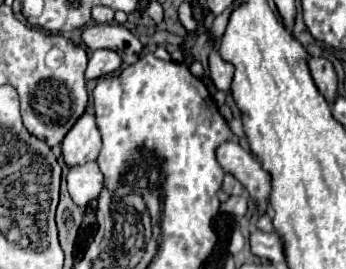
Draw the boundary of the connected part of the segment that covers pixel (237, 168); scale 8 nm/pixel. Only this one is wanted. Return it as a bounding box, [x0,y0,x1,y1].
[216,139,270,209]

